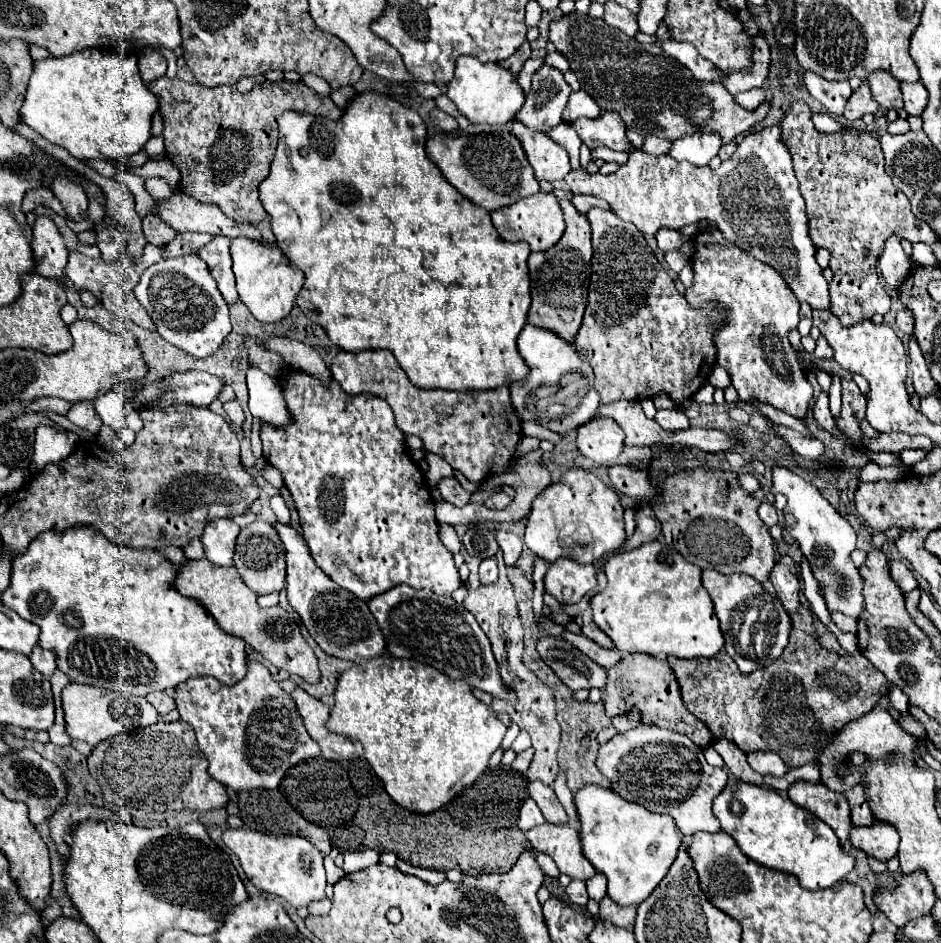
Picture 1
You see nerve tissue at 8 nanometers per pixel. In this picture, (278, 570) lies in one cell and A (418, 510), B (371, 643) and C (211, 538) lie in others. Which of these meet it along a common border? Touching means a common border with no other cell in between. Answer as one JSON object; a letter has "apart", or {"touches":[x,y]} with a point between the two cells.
{"A":"apart","B":{"touches":[285,554]},"C":{"touches":[235,547]}}

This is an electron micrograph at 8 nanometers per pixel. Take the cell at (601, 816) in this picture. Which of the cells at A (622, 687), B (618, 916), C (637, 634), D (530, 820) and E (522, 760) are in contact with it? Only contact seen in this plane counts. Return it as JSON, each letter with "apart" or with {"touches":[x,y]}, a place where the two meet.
{"A":"apart","B":{"touches":[617,902]},"C":"apart","D":"apart","E":"apart"}

